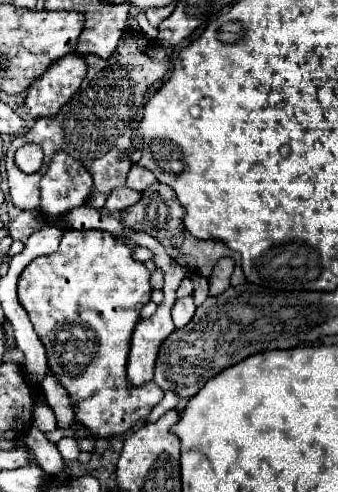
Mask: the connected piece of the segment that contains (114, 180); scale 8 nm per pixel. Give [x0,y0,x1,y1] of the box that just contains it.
[23,33,173,211]

